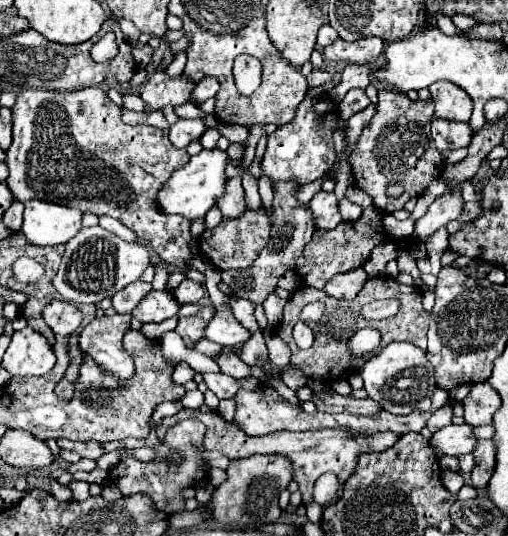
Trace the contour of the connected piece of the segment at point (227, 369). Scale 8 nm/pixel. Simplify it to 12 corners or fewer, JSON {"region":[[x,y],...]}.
{"region":[[232,347],[216,359],[224,375],[250,377],[250,367],[232,353]]}

